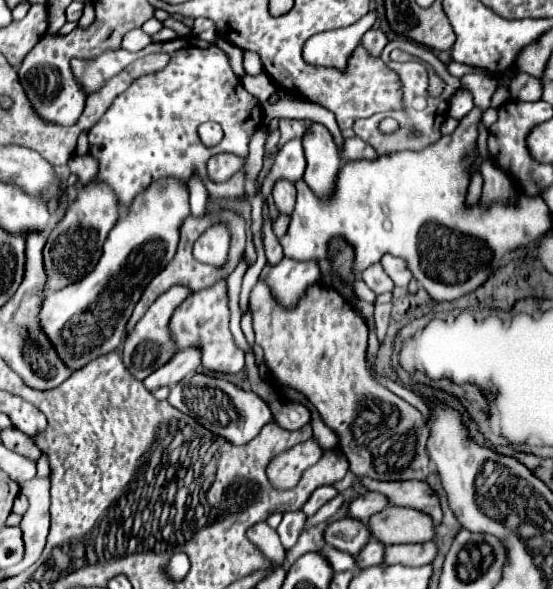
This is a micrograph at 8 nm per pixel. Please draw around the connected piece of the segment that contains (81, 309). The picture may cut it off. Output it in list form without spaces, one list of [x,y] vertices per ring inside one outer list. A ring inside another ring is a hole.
[[[163,178],[141,192],[127,212],[109,232],[103,246],[105,252],[95,270],[79,280],[79,284],[49,292],[37,316],[41,332],[71,370],[79,370],[121,346],[125,326],[143,294],[143,278],[147,286],[175,256],[181,224],[189,216],[189,192],[179,180]]]

